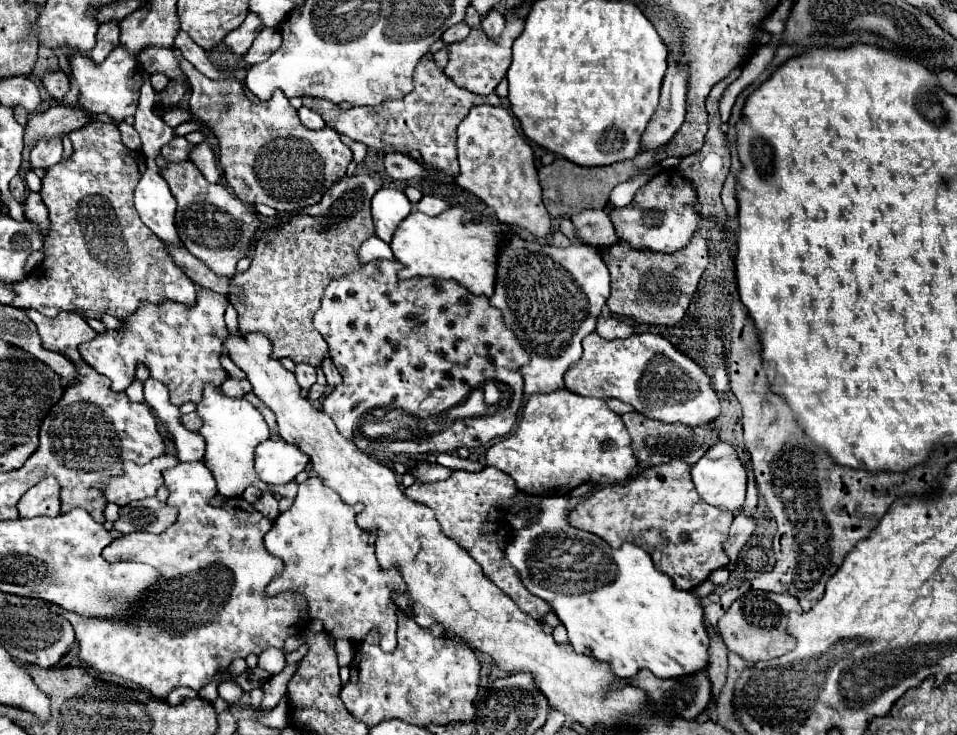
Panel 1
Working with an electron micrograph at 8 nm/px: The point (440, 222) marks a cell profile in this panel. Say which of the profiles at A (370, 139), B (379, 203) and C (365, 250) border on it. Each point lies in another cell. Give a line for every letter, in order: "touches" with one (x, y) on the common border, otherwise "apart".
A: apart
B: touches (399, 224)
C: touches (391, 251)

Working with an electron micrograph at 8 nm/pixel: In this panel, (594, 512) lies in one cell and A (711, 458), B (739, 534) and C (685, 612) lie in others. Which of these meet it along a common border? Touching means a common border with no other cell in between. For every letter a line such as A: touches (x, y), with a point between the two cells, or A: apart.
A: touches (703, 498)
B: touches (724, 541)
C: touches (632, 544)

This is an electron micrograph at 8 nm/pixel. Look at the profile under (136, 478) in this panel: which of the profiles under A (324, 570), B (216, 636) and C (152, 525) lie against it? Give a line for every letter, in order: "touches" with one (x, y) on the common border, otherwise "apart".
A: apart
B: touches (167, 468)
C: touches (137, 500)

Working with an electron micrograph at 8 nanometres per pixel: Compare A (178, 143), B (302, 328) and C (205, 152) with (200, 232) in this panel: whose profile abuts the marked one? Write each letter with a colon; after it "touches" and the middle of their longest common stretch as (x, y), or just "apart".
A: touches (178, 161)
B: touches (252, 244)
C: touches (202, 173)

